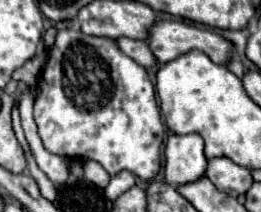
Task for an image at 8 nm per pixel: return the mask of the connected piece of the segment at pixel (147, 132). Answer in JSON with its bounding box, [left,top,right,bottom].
[34,28,164,180]

